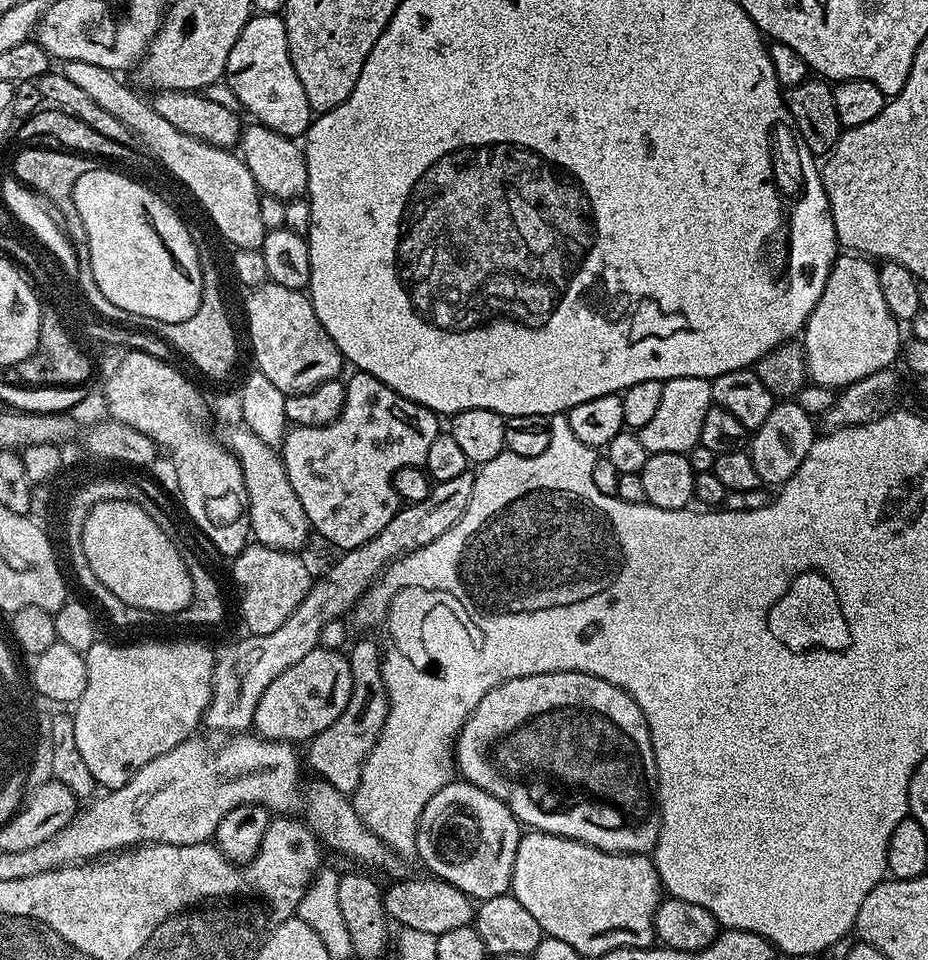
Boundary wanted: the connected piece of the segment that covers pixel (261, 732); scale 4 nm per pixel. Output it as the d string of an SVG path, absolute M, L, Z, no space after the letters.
M315 648L306 654L306 658L294 662L290 670L282 670L282 674L278 674L278 678L266 686L266 694L258 698L252 728L255 735L263 736L265 740L310 742L318 733L326 730L326 726L333 724L342 710L346 710L351 693L352 671L347 655L331 648Z

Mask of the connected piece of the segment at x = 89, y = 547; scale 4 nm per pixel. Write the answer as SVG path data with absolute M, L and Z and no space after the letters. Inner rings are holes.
M115 500L95 504L88 512L82 530L82 550L86 554L86 562L90 562L90 570L98 574L98 582L107 590L122 598L122 602L141 608L153 614L159 612L183 613L191 602L191 580L186 570L186 562L181 556L181 549L160 529L158 521L152 517L149 509L138 506L133 500Z

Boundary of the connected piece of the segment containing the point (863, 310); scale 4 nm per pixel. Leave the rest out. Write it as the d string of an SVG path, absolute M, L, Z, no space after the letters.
M840 254L832 264L830 278L826 278L826 290L818 298L818 306L808 315L802 333L807 379L813 384L833 390L843 390L849 384L866 378L866 374L878 374L878 370L892 368L901 355L901 321L895 320L882 298L882 286L878 286L878 268L860 254Z

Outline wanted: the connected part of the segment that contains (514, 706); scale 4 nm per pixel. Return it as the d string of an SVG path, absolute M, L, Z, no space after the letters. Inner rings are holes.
M551 672L550 674L534 674L533 676L523 676L522 678L514 678L502 682L498 686L494 686L494 690L490 690L490 694L486 694L486 698L482 698L482 702L478 702L478 706L474 706L474 710L466 718L466 722L462 726L459 736L454 741L454 764L467 783L478 786L482 790L486 790L486 794L490 794L494 798L498 798L520 821L521 825L527 826L529 829L537 832L549 832L555 836L565 836L571 840L577 840L583 844L589 844L591 848L597 848L603 852L634 852L637 854L651 853L656 846L656 839L660 837L660 810L656 803L656 763L654 762L654 750L650 742L650 734L646 726L646 718L642 714L642 710L634 702L634 698L630 698L630 694L626 694L618 686L614 686L610 682L606 682L602 678L594 678L589 672Z

